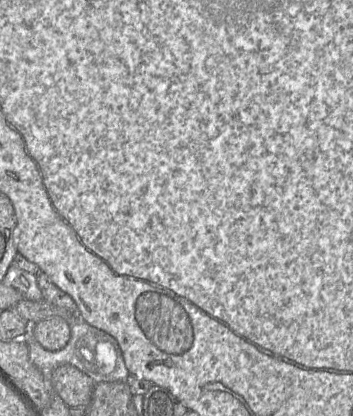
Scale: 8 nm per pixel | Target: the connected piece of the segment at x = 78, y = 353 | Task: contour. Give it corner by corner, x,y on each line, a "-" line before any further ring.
82,320
71,322
70,339
64,348
58,351
44,349
35,339
32,325
28,323
23,341
29,350
29,359
41,372
48,391
52,386
52,374
55,368
63,364
71,364
90,377
95,384
100,382
126,382
129,376
121,350
117,341
106,332
93,327

